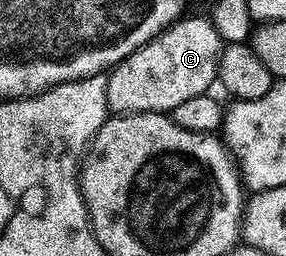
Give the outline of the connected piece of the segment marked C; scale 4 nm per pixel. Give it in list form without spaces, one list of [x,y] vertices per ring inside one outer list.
[[[190,16],[184,17],[181,21],[169,27],[164,33],[158,37],[155,42],[156,44],[150,44],[137,50],[131,56],[127,56],[117,66],[113,67],[112,70],[108,71],[107,74],[107,104],[109,110],[114,115],[120,116],[122,114],[159,114],[162,112],[171,112],[175,108],[175,104],[183,104],[183,100],[191,100],[191,96],[199,96],[200,94],[206,93],[210,89],[209,85],[214,85],[217,77],[217,62],[221,59],[221,51],[223,49],[223,39],[221,34],[214,28],[212,21],[209,21],[206,17],[203,18],[189,18]]]

